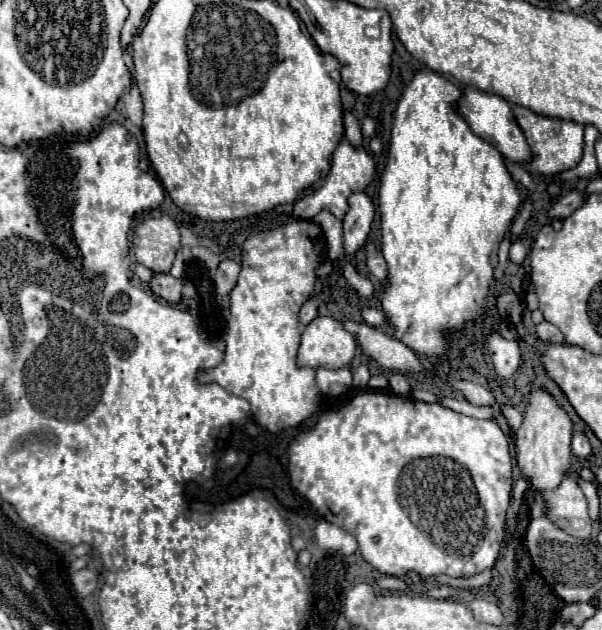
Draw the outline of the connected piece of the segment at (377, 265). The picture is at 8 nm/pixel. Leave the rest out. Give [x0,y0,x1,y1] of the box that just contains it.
[365,244,389,284]

